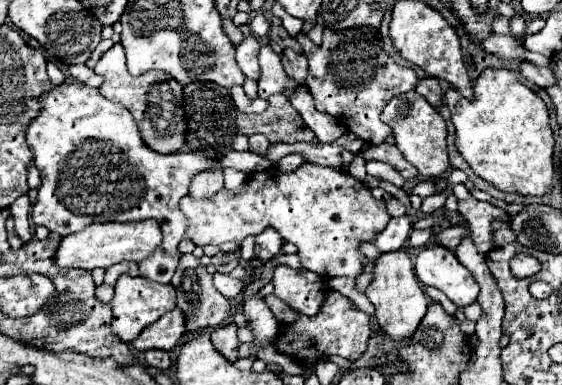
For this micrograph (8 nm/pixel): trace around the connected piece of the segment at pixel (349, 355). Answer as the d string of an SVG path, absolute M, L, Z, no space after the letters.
M338 291L326 293L326 301L320 307L320 313L314 317L300 317L296 323L288 325L280 335L276 349L290 355L298 363L314 363L324 355L340 355L344 359L356 361L364 355L368 339L372 335L370 315L360 311L352 301L348 301Z

